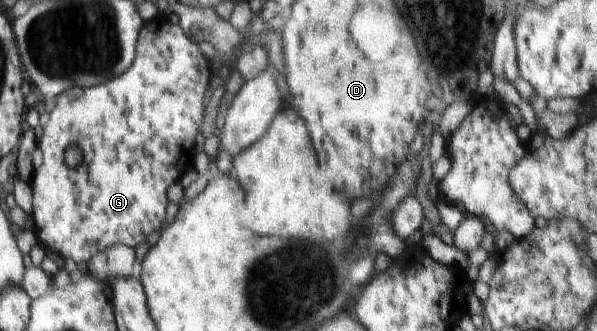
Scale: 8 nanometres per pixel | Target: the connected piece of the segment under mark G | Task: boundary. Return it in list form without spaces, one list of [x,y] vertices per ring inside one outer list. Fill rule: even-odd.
[[[153,19],[153,21],[149,21],[145,25],[145,33],[141,33],[141,45],[137,45],[137,65],[133,65],[133,69],[129,69],[129,73],[125,73],[125,77],[117,77],[111,83],[106,81],[99,86],[81,89],[73,87],[73,89],[68,89],[65,93],[60,93],[57,96],[55,108],[50,112],[49,122],[43,128],[43,134],[39,139],[43,163],[39,168],[35,169],[30,185],[33,194],[31,217],[34,221],[34,234],[39,244],[45,249],[56,249],[63,259],[71,257],[76,263],[81,263],[81,261],[88,263],[101,250],[113,244],[121,243],[121,245],[127,245],[127,247],[135,247],[137,243],[147,239],[151,233],[159,231],[163,227],[165,211],[167,211],[167,205],[169,205],[167,203],[167,189],[187,169],[189,161],[185,161],[185,157],[187,157],[189,151],[193,151],[195,135],[199,133],[199,127],[203,123],[203,99],[205,99],[207,87],[209,87],[209,65],[207,65],[205,55],[201,55],[201,51],[197,47],[197,40],[191,40],[179,25],[171,25],[169,21]],[[71,143],[79,145],[83,152],[83,163],[77,169],[70,169],[63,160],[63,152]]]

